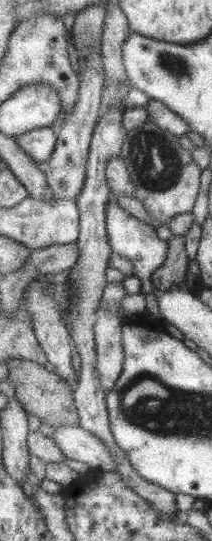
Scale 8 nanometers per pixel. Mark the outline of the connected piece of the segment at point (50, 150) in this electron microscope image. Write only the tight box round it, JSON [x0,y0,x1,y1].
[17,127,58,165]

